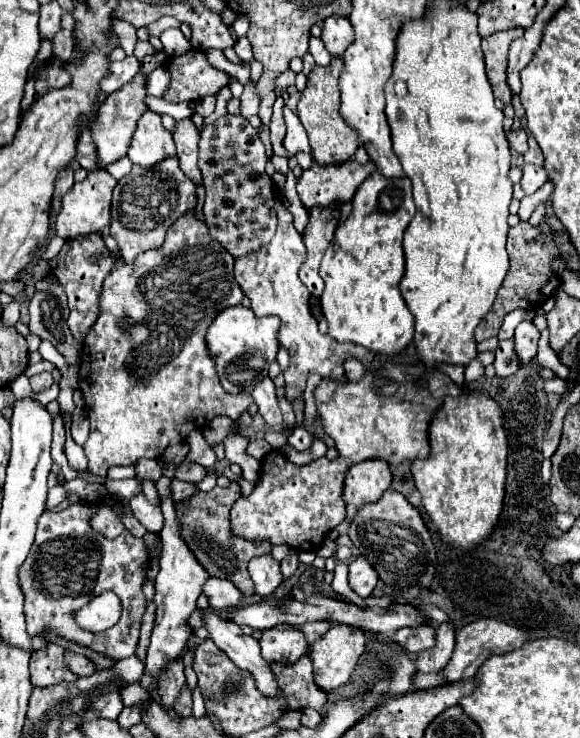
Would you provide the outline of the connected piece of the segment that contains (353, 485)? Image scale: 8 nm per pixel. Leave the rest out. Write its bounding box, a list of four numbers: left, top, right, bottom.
[343,459,391,505]

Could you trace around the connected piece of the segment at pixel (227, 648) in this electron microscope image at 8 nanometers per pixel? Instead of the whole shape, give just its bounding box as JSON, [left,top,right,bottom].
[205,609,281,697]

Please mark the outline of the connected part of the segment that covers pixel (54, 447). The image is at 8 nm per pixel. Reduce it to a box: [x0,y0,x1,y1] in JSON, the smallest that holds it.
[51,417,77,479]

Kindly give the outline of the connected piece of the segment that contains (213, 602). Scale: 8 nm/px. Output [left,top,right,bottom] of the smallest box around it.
[203,577,241,611]

